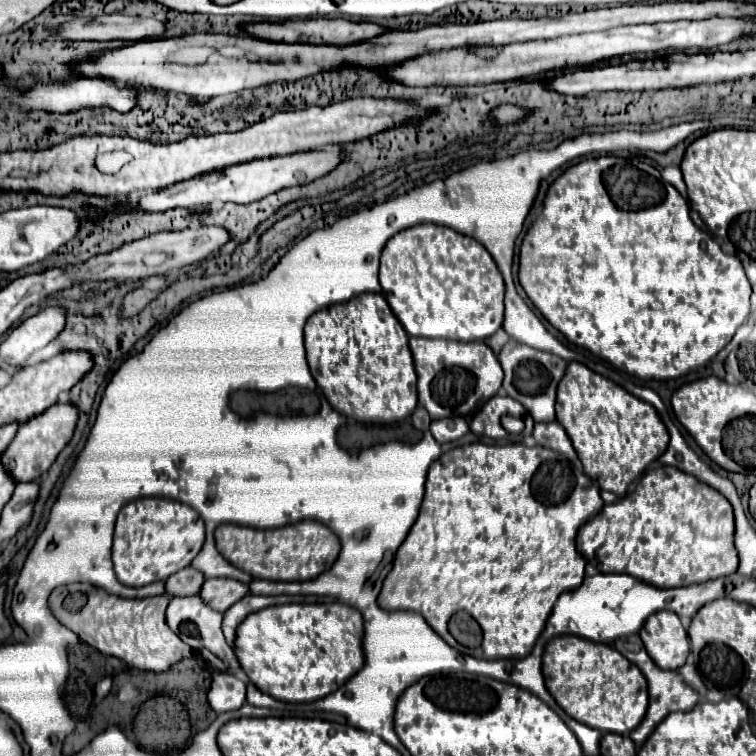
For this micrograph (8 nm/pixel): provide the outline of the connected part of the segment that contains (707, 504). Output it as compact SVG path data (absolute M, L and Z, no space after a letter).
M676 467L646 471L632 493L620 497L616 503L604 505L596 517L580 527L576 545L580 555L600 573L632 573L632 577L648 581L654 587L692 585L724 577L738 569L732 505L722 493Z

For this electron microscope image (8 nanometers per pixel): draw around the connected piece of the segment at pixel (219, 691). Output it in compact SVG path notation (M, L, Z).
M218 673L208 691L208 703L216 713L240 709L246 701L246 683L230 673Z

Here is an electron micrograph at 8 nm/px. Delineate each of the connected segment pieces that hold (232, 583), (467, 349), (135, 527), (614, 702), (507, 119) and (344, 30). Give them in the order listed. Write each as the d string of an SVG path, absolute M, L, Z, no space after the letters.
M222 577L206 579L200 589L202 601L220 613L224 613L236 601L240 601L246 593L248 593L248 587L244 583L236 579L222 579Z
M410 337L410 351L418 375L418 403L430 413L432 419L450 415L470 417L480 409L480 405L484 405L484 401L494 397L502 385L500 363L486 343Z
M138 499L124 505L118 513L112 563L120 583L130 587L142 587L154 581L164 581L178 569L192 563L204 543L204 521L200 515L176 501L166 499Z
M576 635L554 637L542 655L546 689L556 703L576 721L608 733L630 733L648 709L648 685L636 665L604 643Z
M502 105L502 107L498 107L498 109L494 109L494 113L492 113L492 117L494 117L494 121L498 121L498 123L512 123L512 121L518 121L518 119L522 119L526 115L526 111L524 109L520 109L520 107L514 107L514 105Z
M306 19L306 21L286 21L286 23L254 23L248 25L246 31L264 39L282 39L282 41L300 41L300 43L316 43L316 45L338 45L346 47L346 43L358 43L360 39L372 39L386 33L386 27L376 23L354 23L348 19Z

